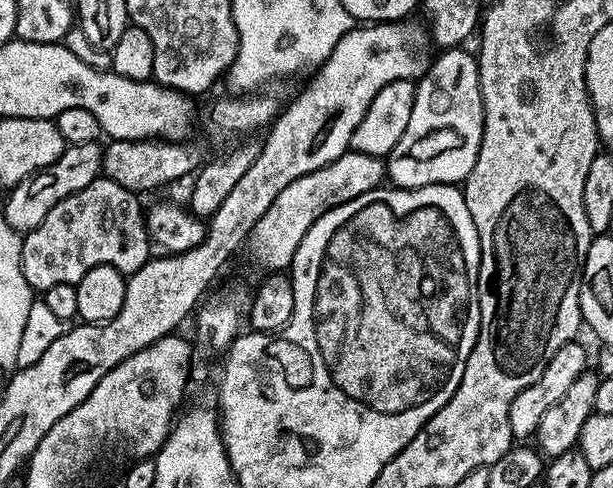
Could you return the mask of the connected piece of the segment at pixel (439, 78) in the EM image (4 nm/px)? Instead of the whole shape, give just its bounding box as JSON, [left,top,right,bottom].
[384,46,482,188]

